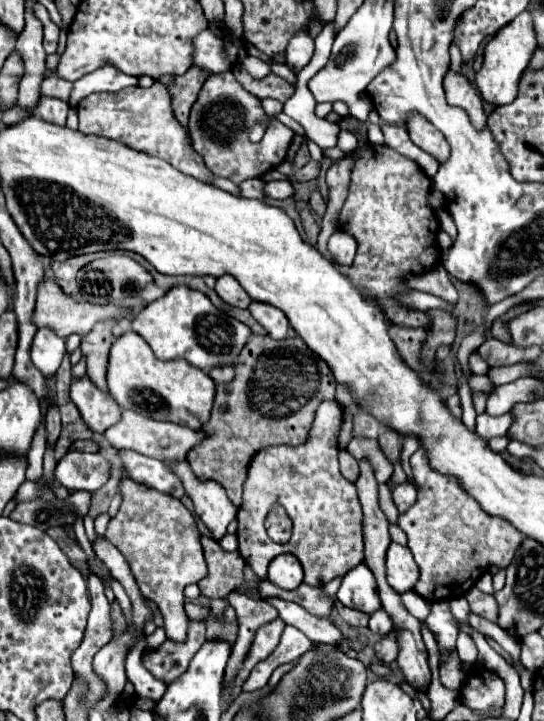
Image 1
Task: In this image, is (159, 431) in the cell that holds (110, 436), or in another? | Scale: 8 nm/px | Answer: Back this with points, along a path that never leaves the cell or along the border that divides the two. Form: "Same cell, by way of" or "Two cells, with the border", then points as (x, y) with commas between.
Same cell, by way of (155, 427)

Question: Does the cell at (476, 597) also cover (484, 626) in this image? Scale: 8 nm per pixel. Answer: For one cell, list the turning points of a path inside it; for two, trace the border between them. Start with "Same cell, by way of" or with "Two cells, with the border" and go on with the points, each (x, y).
Two cells, with the border (471, 613), (477, 614), (477, 616), (481, 616), (481, 618), (486, 618), (489, 619), (491, 622), (496, 623)

